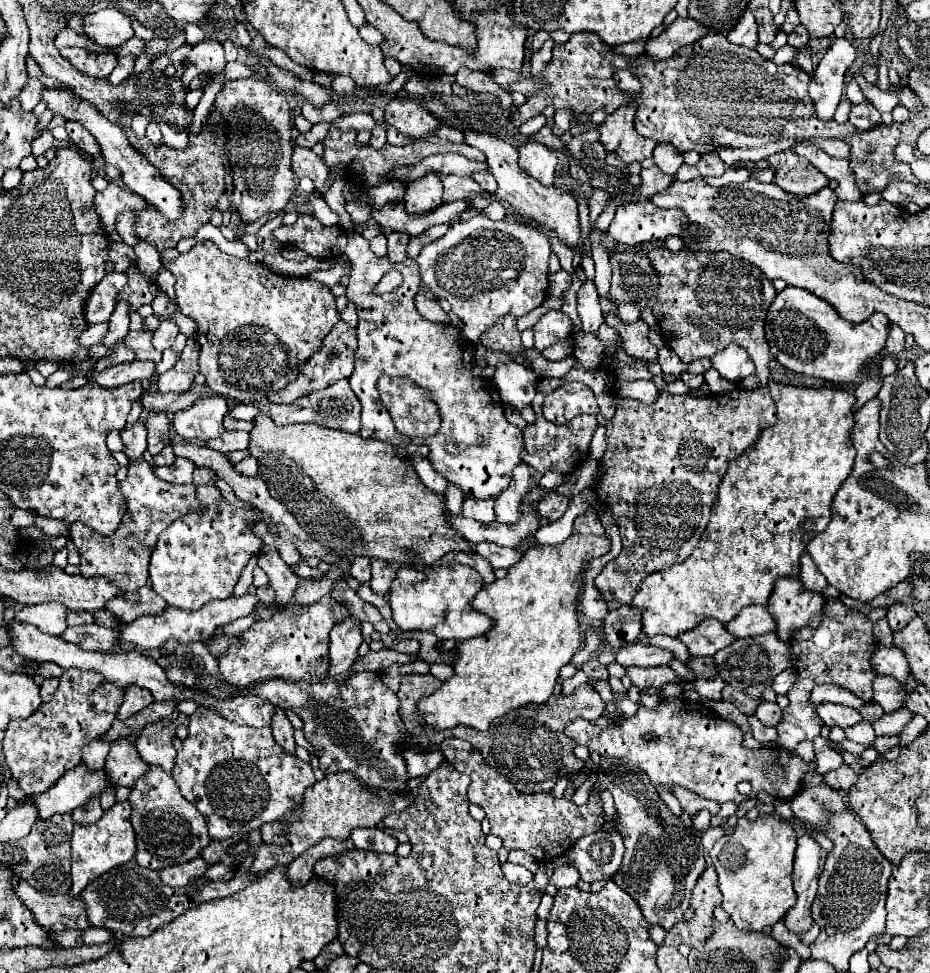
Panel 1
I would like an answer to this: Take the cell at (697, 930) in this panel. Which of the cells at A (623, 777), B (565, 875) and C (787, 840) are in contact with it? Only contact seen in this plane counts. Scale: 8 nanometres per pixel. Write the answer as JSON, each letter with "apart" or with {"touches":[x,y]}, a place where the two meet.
{"A":{"touches":[689,902]},"B":"apart","C":{"touches":[717,883]}}

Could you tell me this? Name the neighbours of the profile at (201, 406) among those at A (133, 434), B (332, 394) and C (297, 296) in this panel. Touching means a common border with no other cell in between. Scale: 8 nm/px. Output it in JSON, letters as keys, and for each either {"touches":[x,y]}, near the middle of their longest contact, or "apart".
{"A":"apart","B":"apart","C":{"touches":[222,397]}}

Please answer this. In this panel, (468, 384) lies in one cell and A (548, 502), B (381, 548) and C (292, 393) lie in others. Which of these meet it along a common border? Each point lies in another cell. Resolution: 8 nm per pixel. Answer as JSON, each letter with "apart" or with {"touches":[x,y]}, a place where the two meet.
{"A":"apart","B":{"touches":[376,439]},"C":{"touches":[355,352]}}

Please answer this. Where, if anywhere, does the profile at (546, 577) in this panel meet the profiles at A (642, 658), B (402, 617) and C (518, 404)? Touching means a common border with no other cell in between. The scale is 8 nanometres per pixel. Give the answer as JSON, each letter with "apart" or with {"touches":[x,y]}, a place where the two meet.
{"A":"apart","B":{"touches":[482,613]},"C":"apart"}

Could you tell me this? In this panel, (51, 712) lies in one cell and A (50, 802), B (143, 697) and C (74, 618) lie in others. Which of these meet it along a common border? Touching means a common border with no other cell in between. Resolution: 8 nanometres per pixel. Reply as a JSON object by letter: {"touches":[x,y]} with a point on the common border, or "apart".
{"A":{"touches":[55,783]},"B":{"touches":[121,703]},"C":"apart"}

